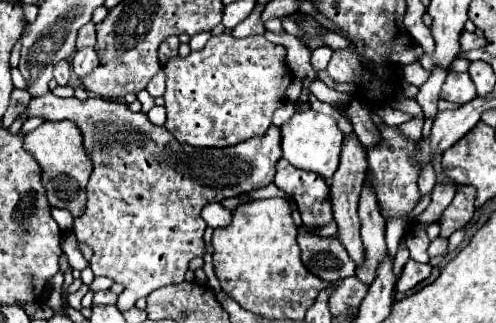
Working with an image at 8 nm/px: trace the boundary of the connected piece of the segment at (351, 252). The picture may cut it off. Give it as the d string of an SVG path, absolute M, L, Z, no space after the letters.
M344 138L340 166L330 182L330 198L332 198L332 206L334 206L334 220L338 224L338 240L348 250L348 256L354 260L356 266L360 266L360 262L364 262L364 244L360 242L360 220L356 214L364 176L366 176L366 152L362 150L362 146L356 138Z

